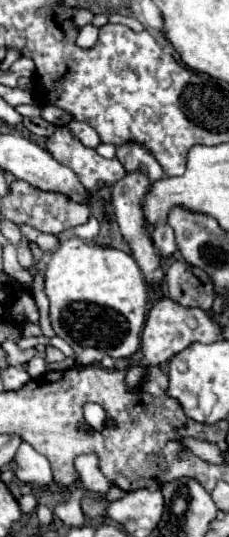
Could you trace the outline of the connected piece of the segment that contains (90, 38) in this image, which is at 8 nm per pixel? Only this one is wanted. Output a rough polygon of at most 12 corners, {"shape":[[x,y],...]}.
{"shape":[[94,25],[78,33],[76,45],[88,49],[98,39]]}

